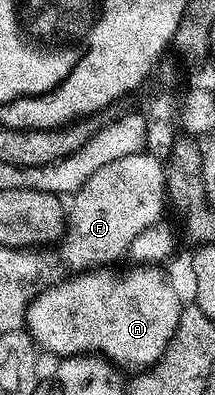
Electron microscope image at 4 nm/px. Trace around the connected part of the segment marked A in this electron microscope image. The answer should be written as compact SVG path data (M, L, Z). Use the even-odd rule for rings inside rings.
M133 266L130 272L113 271L117 270L83 272L38 293L29 304L24 327L42 353L50 352L57 358L100 354L121 370L148 370L161 359L181 317L180 294L156 267Z

